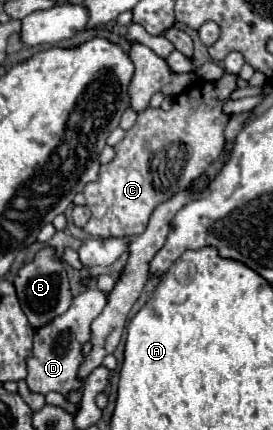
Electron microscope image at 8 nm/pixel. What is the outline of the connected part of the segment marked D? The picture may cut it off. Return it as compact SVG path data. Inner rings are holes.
M86 288L82 294L78 294L72 300L72 306L62 318L56 318L50 326L44 326L42 330L36 330L34 334L34 350L32 356L26 360L28 362L28 388L38 394L48 394L50 390L68 394L70 390L78 390L82 382L76 378L78 364L82 362L82 344L90 340L90 324L92 320L104 310L108 302L108 296L102 290L96 288Z

